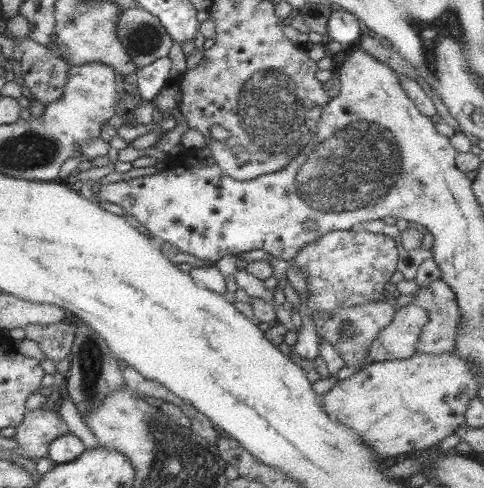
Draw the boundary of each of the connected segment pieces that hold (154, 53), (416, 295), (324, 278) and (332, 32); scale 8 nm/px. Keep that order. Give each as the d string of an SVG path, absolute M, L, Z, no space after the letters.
M141 7L121 9L117 19L117 38L137 68L167 57L173 46L173 40L159 19Z
M440 278L431 281L427 286L416 286L412 292L411 303L427 311L427 320L421 326L421 332L417 336L415 355L451 353L454 350L456 339L455 328L459 322L460 312L455 295Z
M349 229L328 232L303 245L288 264L295 264L305 274L307 306L312 311L329 312L365 302L390 300L383 286L395 272L397 260L395 241L390 236Z
M339 8L333 9L325 27L325 41L339 42L345 48L355 42L364 29L352 14Z

